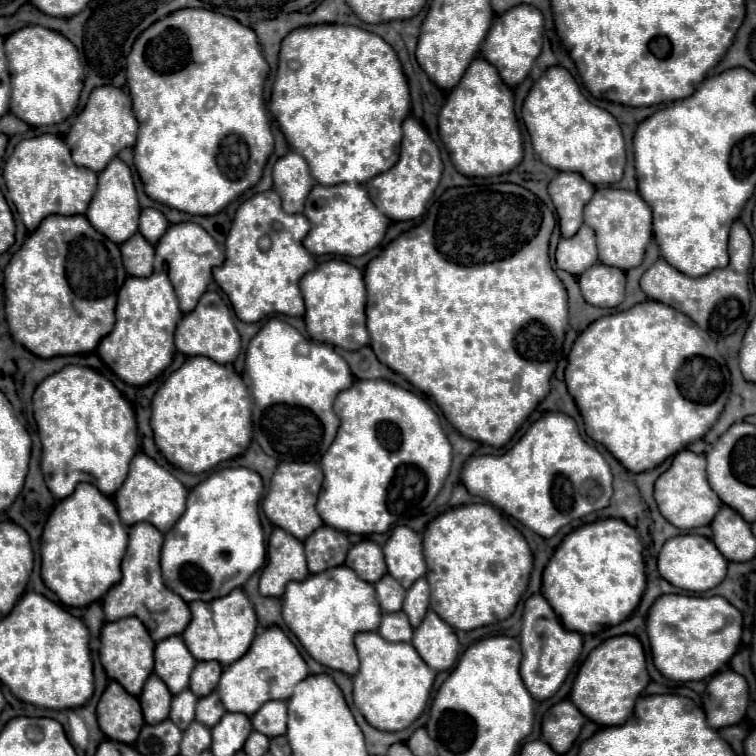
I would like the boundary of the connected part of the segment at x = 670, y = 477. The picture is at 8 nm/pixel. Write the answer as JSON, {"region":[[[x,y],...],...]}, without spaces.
{"region":[[[688,449],[680,451],[674,457],[670,469],[658,477],[656,487],[654,487],[654,499],[656,499],[658,509],[664,515],[664,519],[670,521],[678,529],[694,529],[694,527],[710,525],[710,521],[714,519],[716,511],[722,505],[718,495],[708,485],[704,455],[696,455]]]}

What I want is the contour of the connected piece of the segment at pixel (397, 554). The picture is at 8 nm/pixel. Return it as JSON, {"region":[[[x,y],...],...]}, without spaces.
{"region":[[[396,527],[384,545],[384,559],[388,573],[402,585],[410,587],[416,579],[426,575],[422,555],[422,537],[410,527]]]}

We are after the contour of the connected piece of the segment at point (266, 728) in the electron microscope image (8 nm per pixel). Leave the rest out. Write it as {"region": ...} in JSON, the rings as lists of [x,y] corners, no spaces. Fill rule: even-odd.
{"region":[[[268,701],[260,707],[260,711],[250,719],[252,727],[268,737],[286,735],[286,701]]]}

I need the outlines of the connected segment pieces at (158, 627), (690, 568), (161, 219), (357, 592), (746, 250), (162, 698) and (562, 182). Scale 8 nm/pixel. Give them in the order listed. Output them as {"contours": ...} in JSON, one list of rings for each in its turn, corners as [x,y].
{"contours":[[[[150,523],[132,525],[128,551],[126,557],[122,559],[122,579],[102,599],[106,621],[116,621],[128,615],[136,615],[146,625],[154,641],[180,635],[192,619],[188,603],[184,603],[180,595],[170,591],[162,581],[160,549],[162,549],[162,533],[156,527],[152,527]]],[[[702,535],[672,537],[664,543],[664,547],[658,555],[660,575],[674,587],[684,589],[684,591],[694,591],[694,593],[704,593],[704,591],[716,587],[726,577],[726,567],[728,567],[728,561],[724,559],[724,555],[720,555],[716,545]]],[[[142,209],[140,233],[144,235],[144,239],[148,239],[148,243],[156,245],[160,241],[160,235],[164,235],[166,229],[168,229],[168,221],[158,209]]],[[[340,565],[334,569],[328,569],[324,573],[308,575],[304,581],[292,581],[286,587],[286,593],[282,597],[282,617],[288,625],[288,629],[298,637],[302,647],[308,651],[308,655],[318,661],[320,665],[328,669],[342,671],[346,675],[356,675],[358,671],[358,655],[354,647],[354,635],[360,631],[376,631],[380,625],[380,605],[374,593],[372,583],[364,583],[350,567]]],[[[736,221],[730,229],[728,241],[730,263],[724,269],[714,269],[704,277],[688,277],[658,259],[640,279],[642,291],[648,299],[670,305],[684,315],[688,315],[700,329],[704,329],[712,339],[724,339],[732,335],[748,315],[750,309],[750,265],[752,265],[752,237],[742,221]]],[[[150,675],[150,679],[144,685],[144,691],[138,699],[140,699],[146,723],[162,723],[164,719],[168,719],[172,693],[168,691],[168,687],[164,685],[164,681],[160,677]]],[[[558,173],[548,185],[548,193],[560,217],[562,237],[576,235],[582,225],[582,209],[594,195],[594,185],[578,173]]]]}

